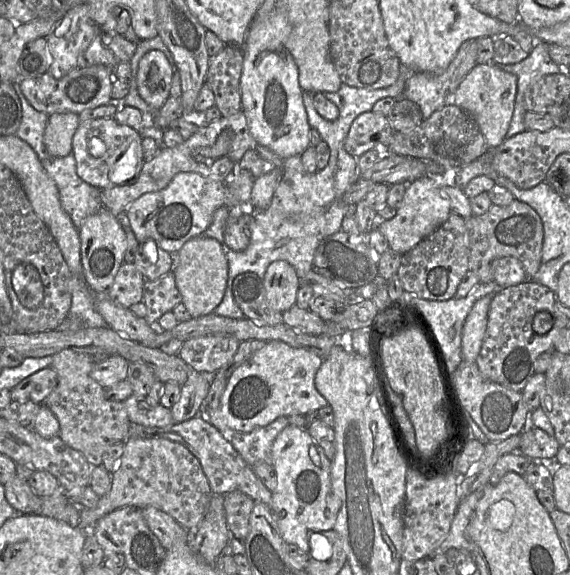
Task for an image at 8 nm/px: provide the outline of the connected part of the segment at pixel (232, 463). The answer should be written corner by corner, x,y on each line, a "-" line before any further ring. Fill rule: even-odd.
205,413
189,420
173,423
167,427
145,427
131,423
128,437
143,439
168,439
184,445
200,462
202,470
208,479
213,494
225,495
236,489
250,496
255,502
270,505
272,491
270,491
253,472
242,456
228,440
228,434
223,434
207,421

